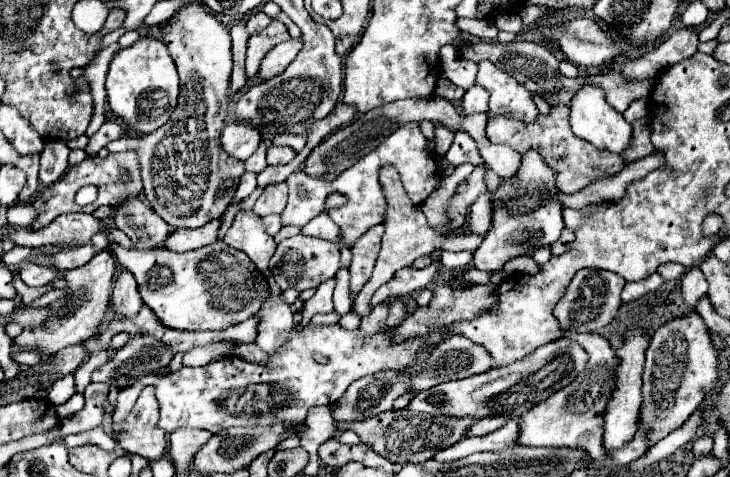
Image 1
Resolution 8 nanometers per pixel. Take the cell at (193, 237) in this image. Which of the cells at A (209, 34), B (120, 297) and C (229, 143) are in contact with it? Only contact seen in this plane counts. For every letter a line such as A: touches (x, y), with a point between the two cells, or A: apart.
A: touches (198, 226)
B: apart
C: apart

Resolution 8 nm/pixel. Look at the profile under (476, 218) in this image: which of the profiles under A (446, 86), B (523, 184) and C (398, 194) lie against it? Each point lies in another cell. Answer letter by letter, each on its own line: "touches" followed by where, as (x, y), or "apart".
A: apart
B: touches (492, 212)
C: touches (476, 232)

